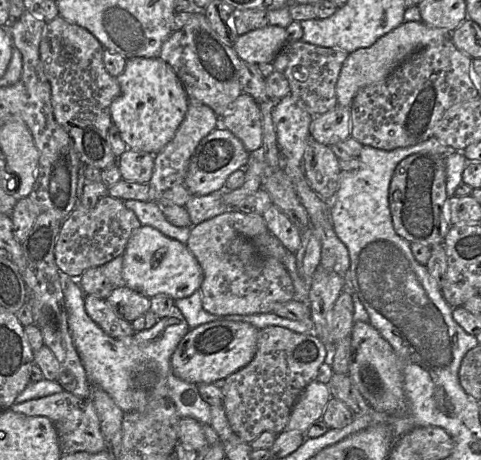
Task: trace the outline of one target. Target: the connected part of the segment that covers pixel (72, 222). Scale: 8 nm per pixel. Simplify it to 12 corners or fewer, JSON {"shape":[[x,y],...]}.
{"shape":[[109,194],[92,208],[77,198],[54,248],[62,273],[123,255],[141,226]]}

